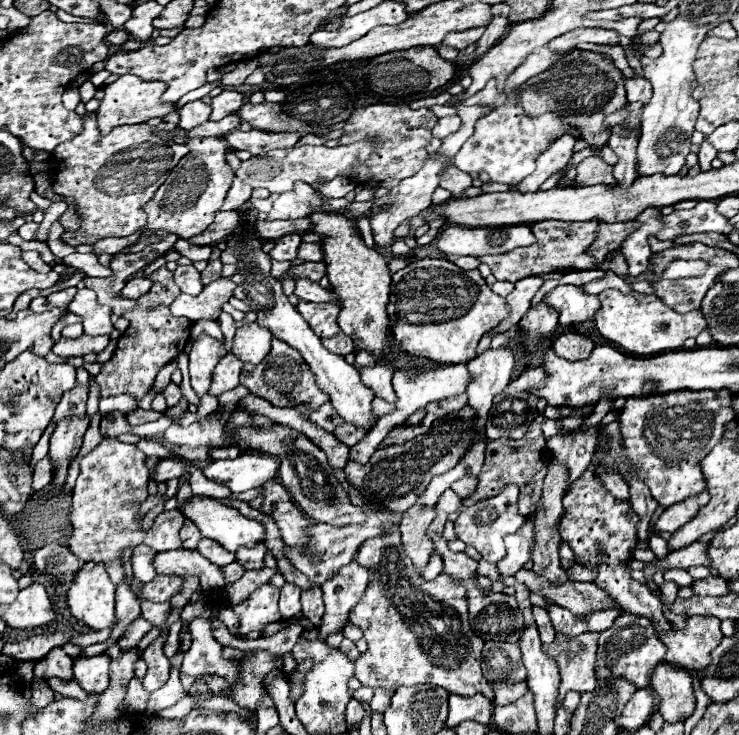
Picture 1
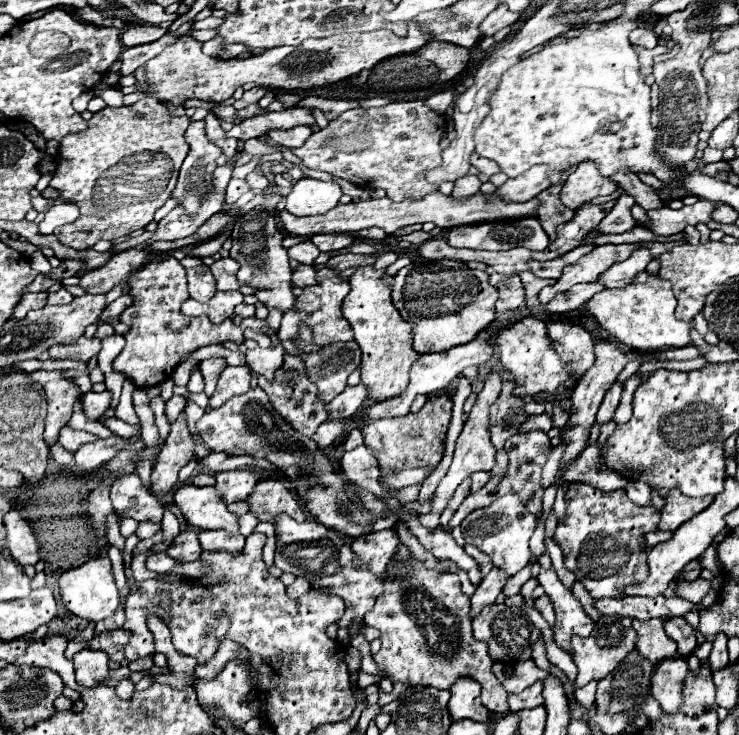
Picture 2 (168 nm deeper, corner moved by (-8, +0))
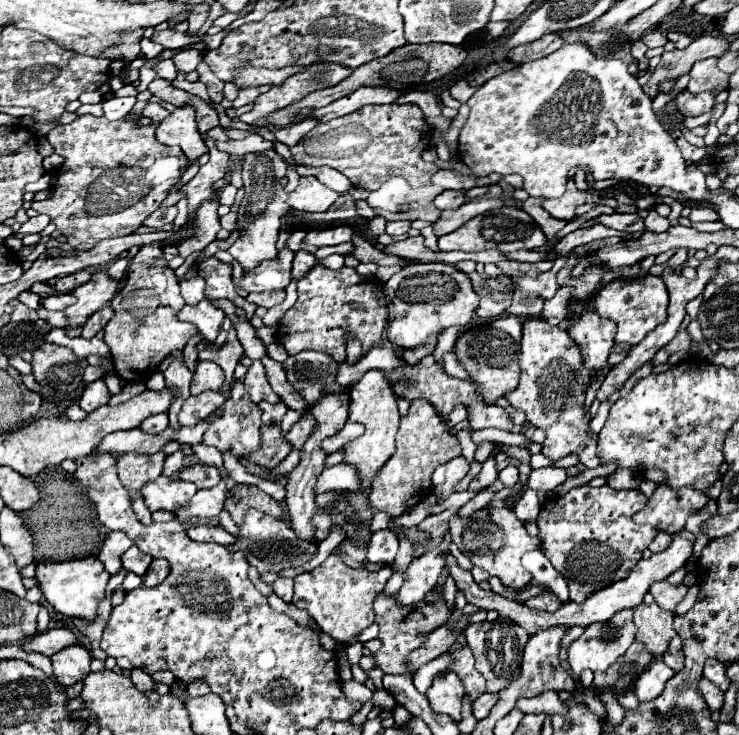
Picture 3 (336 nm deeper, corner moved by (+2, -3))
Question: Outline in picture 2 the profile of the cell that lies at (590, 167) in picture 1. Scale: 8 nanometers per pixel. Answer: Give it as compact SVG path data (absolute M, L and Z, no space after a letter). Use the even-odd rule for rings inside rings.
M582 162L566 180L560 192L560 200L566 208L578 210L582 204L594 200L596 196L606 196L612 194L618 186L600 176L598 168L592 162Z

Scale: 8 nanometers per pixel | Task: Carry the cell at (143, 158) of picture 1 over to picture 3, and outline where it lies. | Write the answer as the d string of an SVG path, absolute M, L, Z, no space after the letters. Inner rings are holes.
M82 115L70 125L56 125L46 137L54 151L64 157L64 163L56 171L56 183L52 187L52 197L44 201L34 201L32 209L52 217L52 223L66 237L66 243L72 249L92 249L98 241L106 237L120 237L134 233L144 219L154 213L162 199L168 195L170 187L180 181L182 171L186 169L186 157L180 147L168 147L156 141L154 131L160 123L138 125L140 117L108 121L106 117Z

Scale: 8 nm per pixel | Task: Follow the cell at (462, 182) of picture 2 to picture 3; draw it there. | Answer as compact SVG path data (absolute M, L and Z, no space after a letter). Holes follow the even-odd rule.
M444 191L434 199L434 205L440 211L446 211L446 209L458 209L464 201L466 201L464 191Z

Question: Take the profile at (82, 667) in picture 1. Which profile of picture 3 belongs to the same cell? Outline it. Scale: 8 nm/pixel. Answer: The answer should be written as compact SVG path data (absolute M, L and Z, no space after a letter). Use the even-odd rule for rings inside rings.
M82 645L66 647L58 653L54 653L50 659L54 665L54 675L56 675L58 683L64 687L72 687L78 681L84 681L90 673L92 657L90 657L88 649Z

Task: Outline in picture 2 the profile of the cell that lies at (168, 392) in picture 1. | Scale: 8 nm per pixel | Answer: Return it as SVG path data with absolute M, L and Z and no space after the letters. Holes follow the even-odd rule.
M172 396L168 402L166 402L166 418L170 422L174 422L178 418L178 414L184 410L186 406L186 398L184 396Z

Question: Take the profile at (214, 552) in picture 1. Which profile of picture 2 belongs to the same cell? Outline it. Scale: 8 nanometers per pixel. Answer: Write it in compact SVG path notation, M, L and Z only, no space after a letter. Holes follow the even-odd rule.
M200 532L200 544L202 548L206 550L230 550L234 554L238 554L242 548L244 548L244 536L242 534L236 534L232 536L232 532Z

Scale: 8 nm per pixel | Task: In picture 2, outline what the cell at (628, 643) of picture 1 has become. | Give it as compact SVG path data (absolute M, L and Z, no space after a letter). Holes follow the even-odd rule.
M652 618L644 622L634 620L634 628L638 632L636 648L652 664L658 664L664 658L676 656L676 642L664 632L664 622L666 618Z

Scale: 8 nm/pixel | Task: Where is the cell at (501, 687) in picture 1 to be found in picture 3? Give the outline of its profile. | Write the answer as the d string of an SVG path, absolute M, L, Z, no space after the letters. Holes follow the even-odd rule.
M544 691L536 697L520 697L516 701L516 709L520 709L522 713L548 713L548 715L556 715L556 713L566 713L564 703L558 699L558 693L554 691Z

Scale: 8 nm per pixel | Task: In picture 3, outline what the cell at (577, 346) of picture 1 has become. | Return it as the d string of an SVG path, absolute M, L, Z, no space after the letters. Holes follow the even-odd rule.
M528 319L524 323L524 335L522 335L522 351L520 351L520 363L522 363L522 383L518 389L514 389L506 399L512 407L522 409L526 413L526 419L542 429L546 433L546 441L542 443L542 453L550 459L566 457L568 453L576 453L580 457L580 463L586 467L598 467L598 455L596 455L596 435L588 435L588 423L590 413L584 411L584 393L586 393L586 375L590 375L582 363L582 355L578 345L572 341L568 331L550 325L544 319Z

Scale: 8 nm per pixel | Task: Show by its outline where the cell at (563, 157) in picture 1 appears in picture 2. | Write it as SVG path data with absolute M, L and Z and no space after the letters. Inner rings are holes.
M532 166L522 176L510 178L504 186L494 192L494 196L500 196L508 202L528 202L530 198L536 198L542 190L546 190L550 184L552 182L548 180L548 168Z

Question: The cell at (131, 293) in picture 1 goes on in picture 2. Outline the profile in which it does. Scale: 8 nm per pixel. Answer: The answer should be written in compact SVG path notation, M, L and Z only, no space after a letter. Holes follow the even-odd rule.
M124 292L118 300L110 302L110 304L104 308L104 312L100 314L100 322L106 322L108 318L118 318L130 304L132 304L132 296L128 296L128 292Z

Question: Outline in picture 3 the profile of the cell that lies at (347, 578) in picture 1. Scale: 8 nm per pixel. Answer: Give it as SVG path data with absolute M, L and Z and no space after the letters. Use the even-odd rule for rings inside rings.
M376 531L368 543L368 561L380 565L392 565L398 551L398 539L392 531Z

